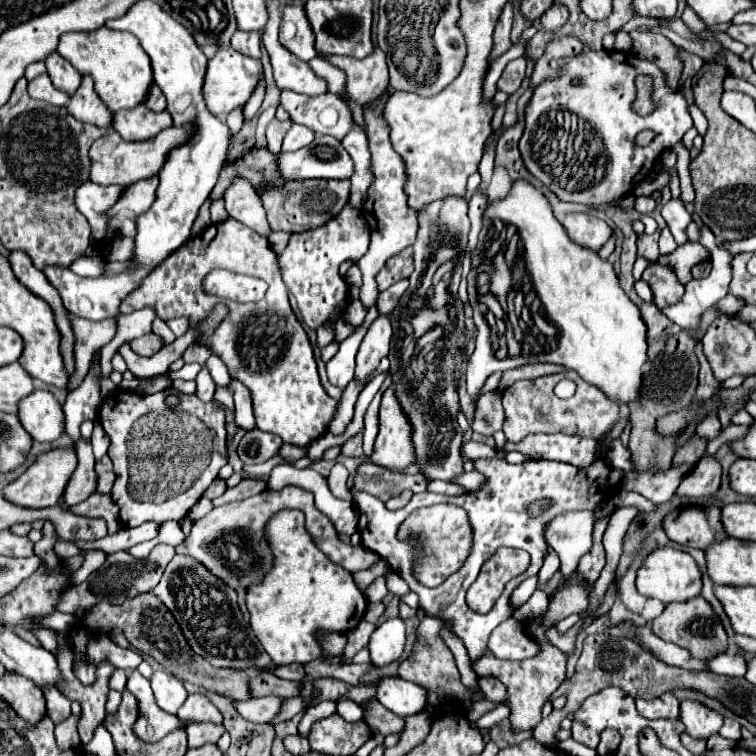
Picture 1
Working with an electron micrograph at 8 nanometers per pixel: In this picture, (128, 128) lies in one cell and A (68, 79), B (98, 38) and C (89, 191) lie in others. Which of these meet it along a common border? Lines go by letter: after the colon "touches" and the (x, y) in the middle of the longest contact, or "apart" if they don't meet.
A: apart
B: touches (128, 108)
C: apart

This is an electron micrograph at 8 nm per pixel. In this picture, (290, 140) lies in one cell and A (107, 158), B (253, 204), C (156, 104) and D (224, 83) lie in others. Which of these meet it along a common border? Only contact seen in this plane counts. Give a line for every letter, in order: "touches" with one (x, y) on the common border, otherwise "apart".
A: apart
B: apart
C: apart
D: apart

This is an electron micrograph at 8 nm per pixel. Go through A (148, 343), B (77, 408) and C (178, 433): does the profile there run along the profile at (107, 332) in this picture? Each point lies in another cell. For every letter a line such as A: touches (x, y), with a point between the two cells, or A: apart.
A: apart
B: touches (87, 373)
C: apart

